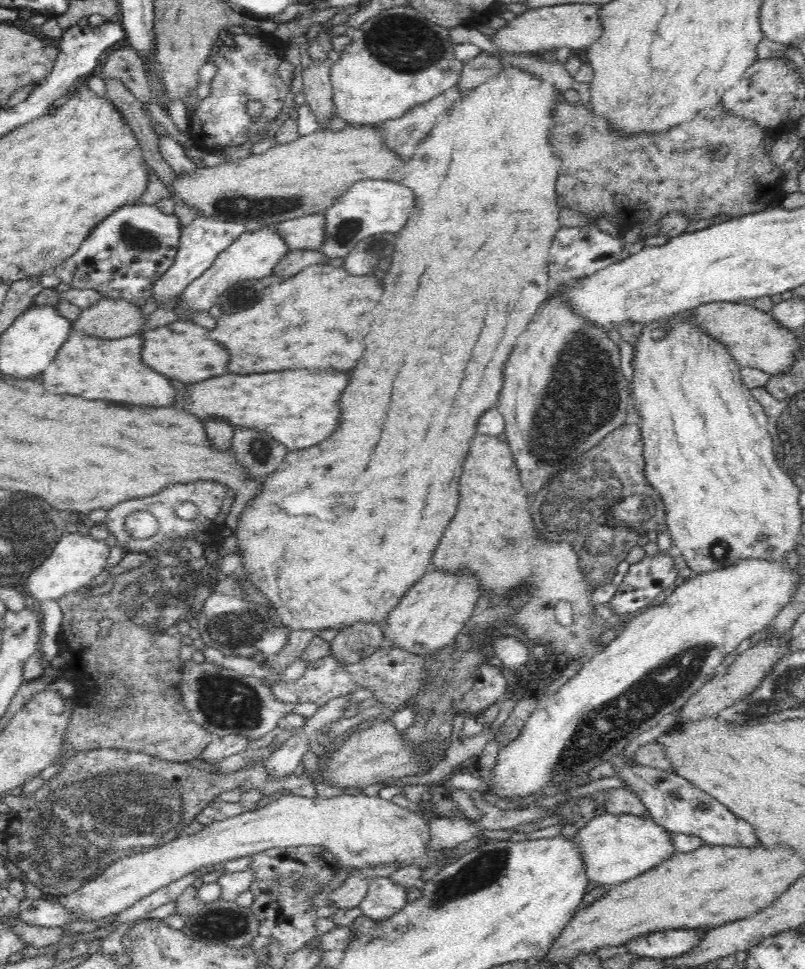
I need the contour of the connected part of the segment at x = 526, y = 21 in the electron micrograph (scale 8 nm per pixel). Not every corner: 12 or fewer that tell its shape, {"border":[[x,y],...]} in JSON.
{"border":[[600,4],[517,14],[487,38],[535,56],[588,48],[602,34]]}

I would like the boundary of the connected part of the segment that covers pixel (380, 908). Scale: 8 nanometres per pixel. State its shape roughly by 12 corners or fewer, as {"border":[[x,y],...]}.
{"border":[[372,878],[359,907],[379,921],[400,912],[408,887]]}

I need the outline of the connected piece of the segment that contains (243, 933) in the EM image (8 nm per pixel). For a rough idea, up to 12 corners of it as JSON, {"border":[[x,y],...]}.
{"border":[[189,886],[174,914],[192,940],[252,944],[261,921],[235,901],[203,903]]}

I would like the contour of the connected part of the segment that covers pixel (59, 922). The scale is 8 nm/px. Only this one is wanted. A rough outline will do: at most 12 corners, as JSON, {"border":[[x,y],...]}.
{"border":[[47,897],[21,901],[17,917],[30,926],[62,927],[77,920]]}

